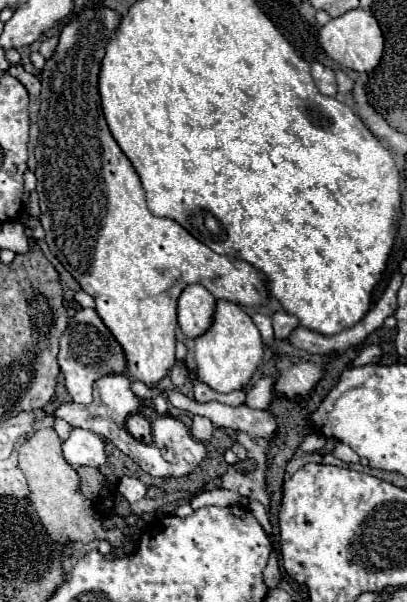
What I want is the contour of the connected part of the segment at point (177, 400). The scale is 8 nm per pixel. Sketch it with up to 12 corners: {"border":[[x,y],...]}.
{"border":[[179,389],[167,401],[217,427],[273,437],[271,413],[229,407],[217,401],[197,403]]}

